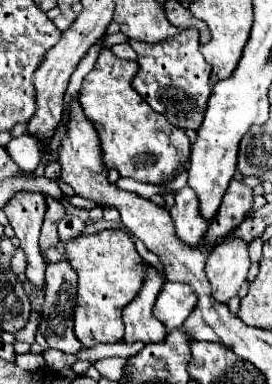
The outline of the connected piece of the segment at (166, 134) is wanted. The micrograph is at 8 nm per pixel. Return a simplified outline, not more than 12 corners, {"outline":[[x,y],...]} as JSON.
{"outline":[[103,48],[77,100],[107,168],[167,182],[191,142]]}

